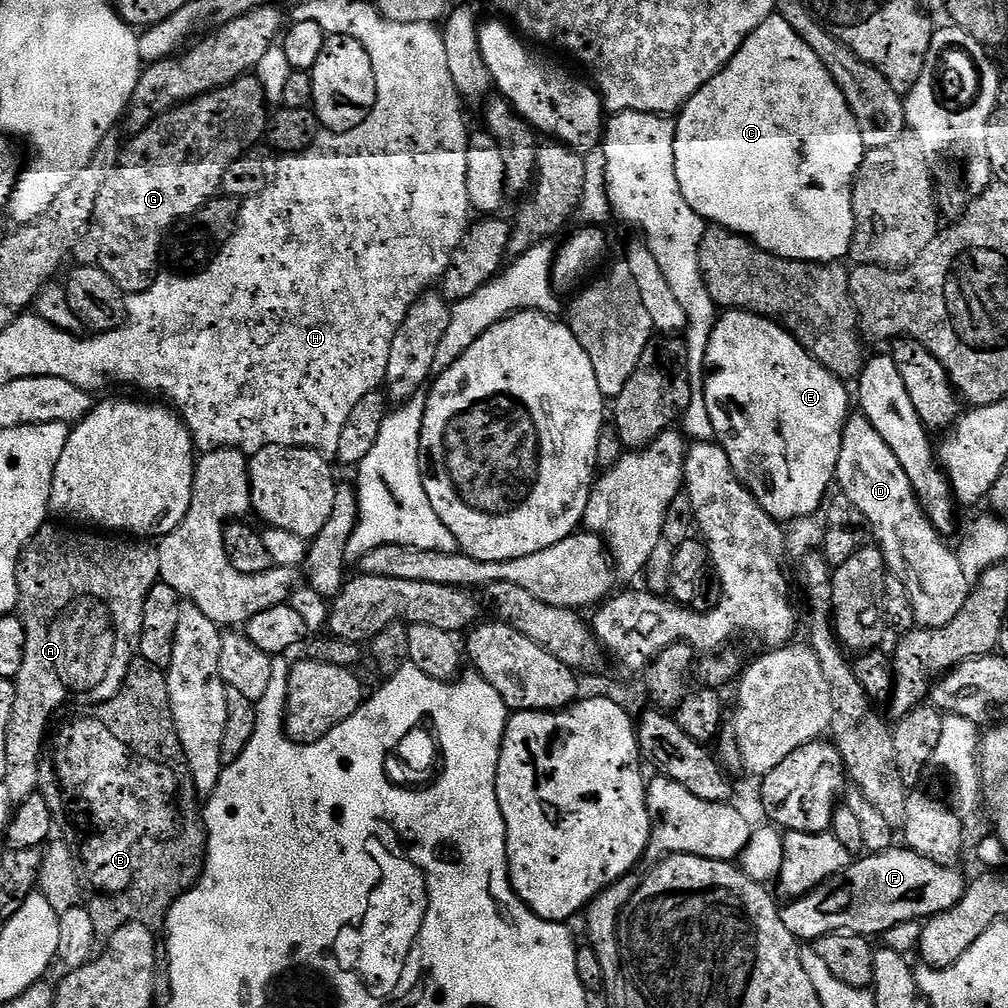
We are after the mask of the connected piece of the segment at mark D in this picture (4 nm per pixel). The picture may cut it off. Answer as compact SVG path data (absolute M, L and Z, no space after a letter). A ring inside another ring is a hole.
M862 414L849 415L844 424L835 483L838 488L840 484L839 491L848 501L866 514L866 522L872 527L872 536L884 554L889 573L899 578L902 586L906 586L910 602L914 602L917 625L921 628L946 626L966 606L970 582L966 574L962 574L962 562L958 562L955 551L951 547L948 549L949 541L936 531L922 510L914 486L910 478L906 478L906 470L902 470L902 462L898 462L894 450L886 446L886 438L882 438L882 434L878 434L878 430L874 430L874 426Z

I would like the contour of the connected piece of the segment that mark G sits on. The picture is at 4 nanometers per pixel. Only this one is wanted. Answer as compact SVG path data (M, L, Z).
M249 74L238 77L233 84L224 88L197 96L187 104L177 104L157 116L144 130L135 133L129 139L132 140L129 144L127 141L114 174L110 174L102 194L98 194L98 202L86 233L86 245L92 255L89 257L112 275L125 294L144 292L156 281L161 271L162 249L170 232L168 227L175 220L195 217L206 201L221 191L230 162L265 139L269 115L270 104L265 99L263 86L254 74Z

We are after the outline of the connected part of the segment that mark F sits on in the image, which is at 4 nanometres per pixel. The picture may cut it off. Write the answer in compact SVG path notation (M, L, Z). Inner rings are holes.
M893 846L887 852L864 854L853 859L843 872L831 876L813 892L805 892L799 898L793 899L796 900L793 904L783 905L780 908L780 917L782 922L786 922L786 930L790 930L790 934L794 934L801 942L815 942L818 938L830 935L831 932L843 931L876 938L879 932L888 932L899 924L908 924L911 920L923 922L929 916L950 911L964 897L966 887L963 874L952 867L956 866L940 864L937 860L913 852L907 846Z

